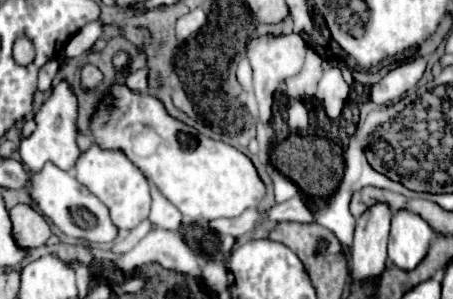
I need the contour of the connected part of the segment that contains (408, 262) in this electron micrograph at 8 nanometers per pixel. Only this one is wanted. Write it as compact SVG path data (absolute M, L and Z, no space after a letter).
M407 210L397 212L391 222L389 234L389 260L401 270L415 270L427 256L435 232L423 218Z

